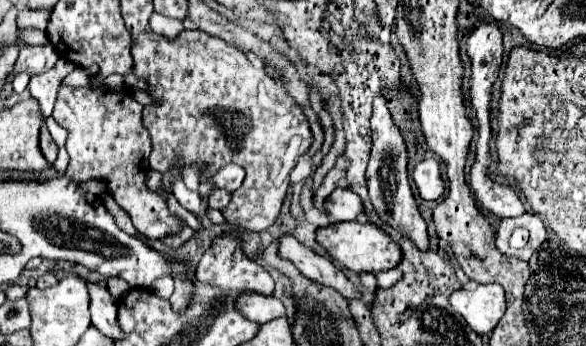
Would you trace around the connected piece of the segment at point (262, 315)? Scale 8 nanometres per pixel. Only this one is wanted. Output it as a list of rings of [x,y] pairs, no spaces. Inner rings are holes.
[[[246,293],[236,301],[236,307],[250,319],[256,321],[260,325],[278,319],[278,317],[286,317],[286,309],[280,303],[280,299],[276,297],[264,297],[258,293]]]

